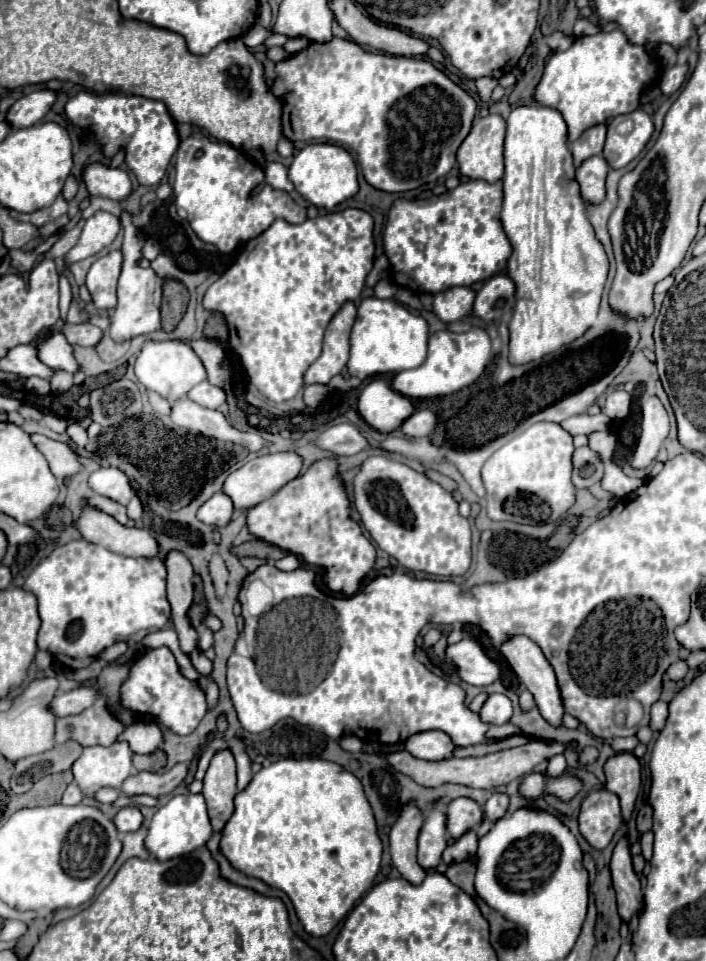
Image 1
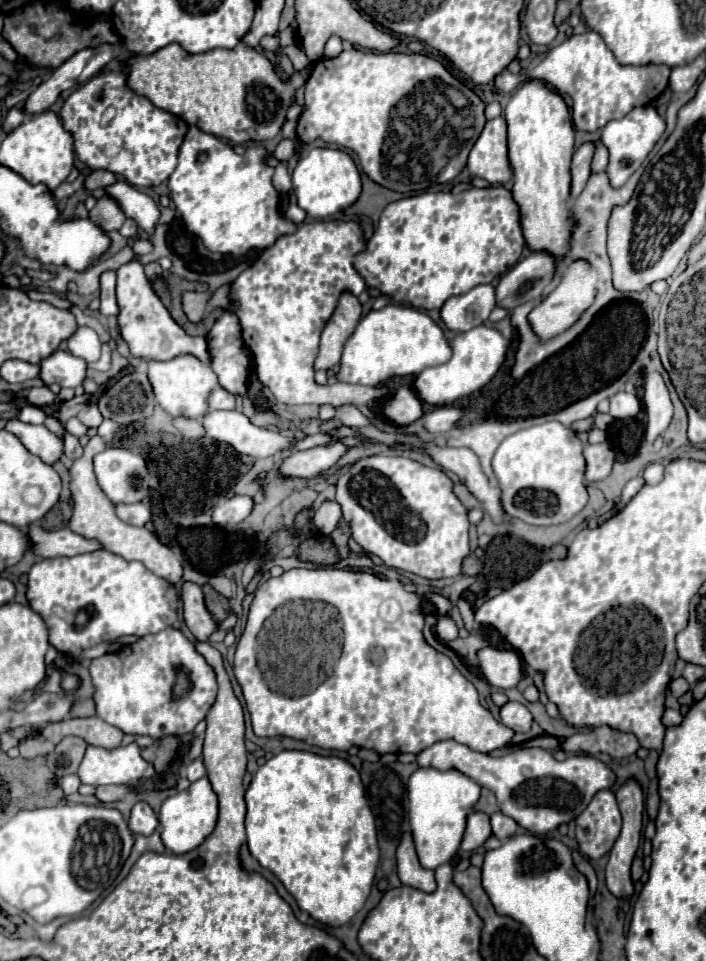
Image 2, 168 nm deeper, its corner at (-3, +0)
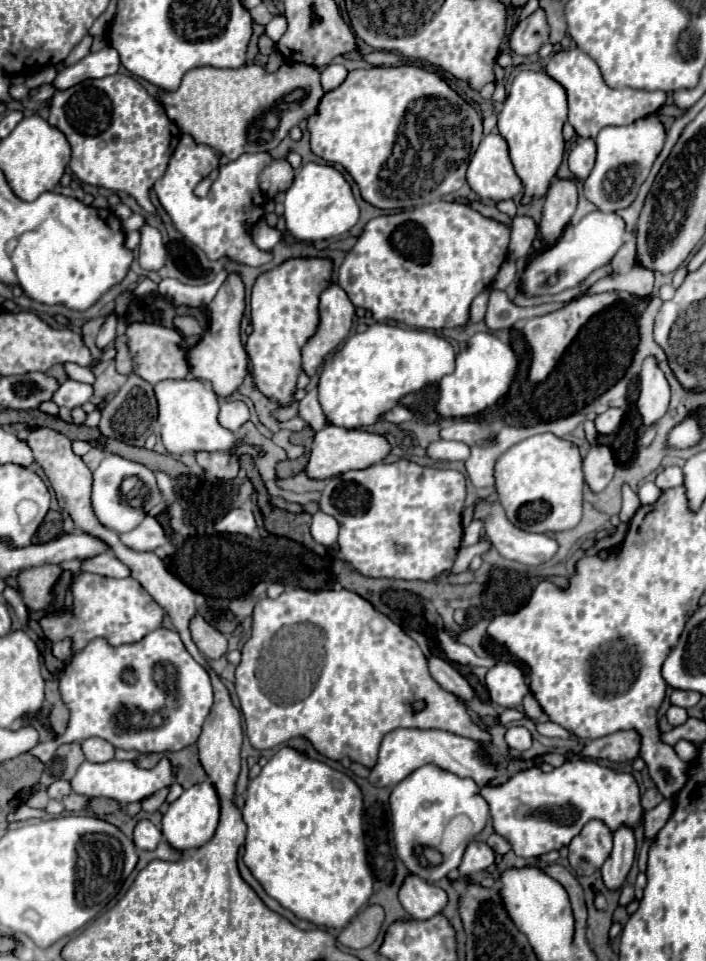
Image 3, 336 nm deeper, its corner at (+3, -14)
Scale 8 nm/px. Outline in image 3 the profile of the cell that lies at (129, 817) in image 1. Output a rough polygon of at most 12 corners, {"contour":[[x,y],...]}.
{"contour":[[139,820],[133,842],[139,850],[155,850],[161,830],[149,820]]}

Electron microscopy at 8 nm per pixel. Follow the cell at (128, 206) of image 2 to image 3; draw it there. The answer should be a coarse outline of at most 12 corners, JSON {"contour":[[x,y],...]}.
{"contour":[[139,228],[139,264],[159,270],[165,262],[161,232]]}

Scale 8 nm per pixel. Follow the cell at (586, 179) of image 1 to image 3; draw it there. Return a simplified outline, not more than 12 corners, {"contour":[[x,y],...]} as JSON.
{"contour":[[579,140],[569,170],[585,180],[595,166],[595,142]]}

